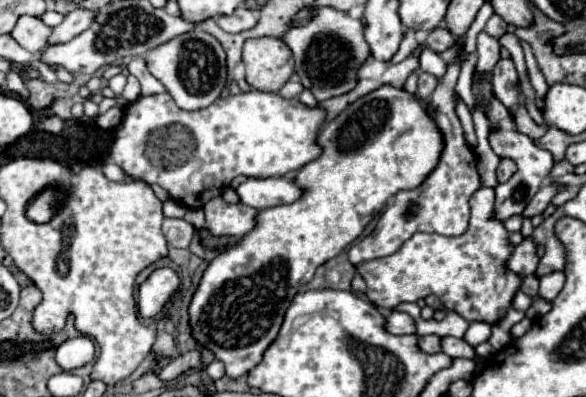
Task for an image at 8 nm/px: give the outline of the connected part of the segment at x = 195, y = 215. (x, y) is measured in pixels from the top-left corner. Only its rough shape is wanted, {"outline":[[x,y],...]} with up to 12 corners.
{"outline":[[188,208],[184,219],[195,228],[203,228],[202,208]]}

